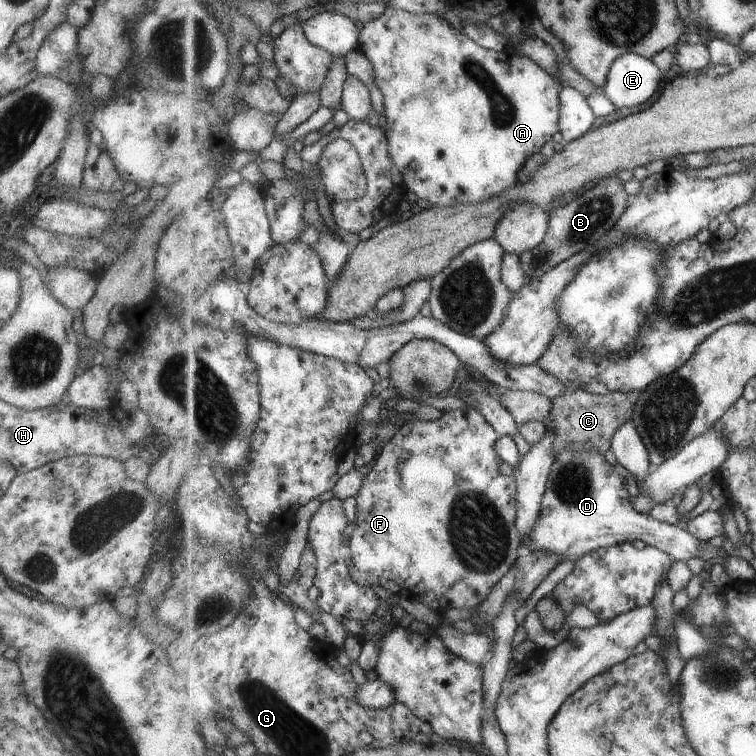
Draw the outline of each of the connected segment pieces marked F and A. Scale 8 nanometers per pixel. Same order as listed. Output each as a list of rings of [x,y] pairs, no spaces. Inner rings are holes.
[[[474,407],[459,408],[443,412],[438,420],[424,422],[406,421],[395,435],[382,448],[371,472],[365,476],[363,488],[356,495],[356,525],[354,533],[347,544],[350,550],[351,576],[361,586],[369,586],[378,591],[391,592],[410,601],[423,602],[440,614],[448,608],[471,608],[480,606],[493,592],[493,588],[501,582],[518,562],[521,556],[521,534],[517,530],[518,520],[518,488],[513,475],[503,475],[499,466],[503,463],[497,454],[496,445],[500,435],[488,422],[488,419]]]
[[[386,7],[381,15],[363,25],[357,50],[363,53],[373,66],[373,82],[384,98],[384,111],[388,119],[385,126],[385,134],[388,136],[388,154],[401,170],[406,187],[419,199],[432,205],[453,206],[455,202],[475,202],[477,204],[477,202],[491,200],[493,196],[499,196],[503,190],[509,190],[518,184],[517,172],[527,162],[527,158],[540,154],[543,146],[552,141],[557,132],[560,132],[560,95],[565,88],[565,84],[560,79],[555,78],[544,67],[520,51],[510,48],[498,52],[480,46],[466,33],[459,32],[437,14],[416,14]]]

